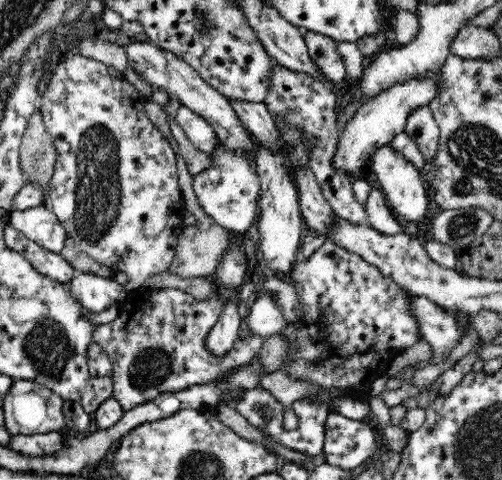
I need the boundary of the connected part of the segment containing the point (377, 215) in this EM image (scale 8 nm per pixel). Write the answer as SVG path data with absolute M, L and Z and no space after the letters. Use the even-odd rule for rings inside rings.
M366 172L364 175L368 176L369 181L373 183L373 190L368 196L368 201L365 206L366 214L368 215L369 224L376 228L378 232L394 236L402 233L403 229L400 222L396 219L394 212L386 203L381 188L375 184L373 179Z

